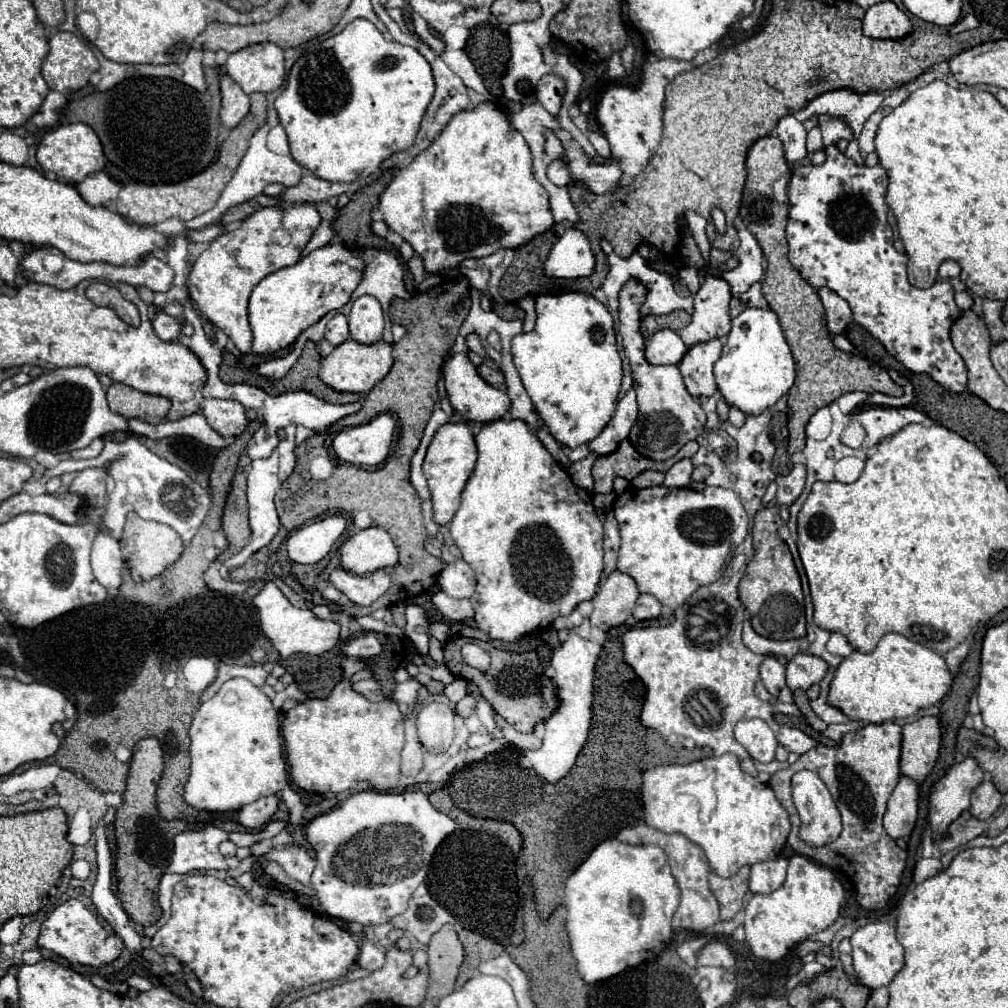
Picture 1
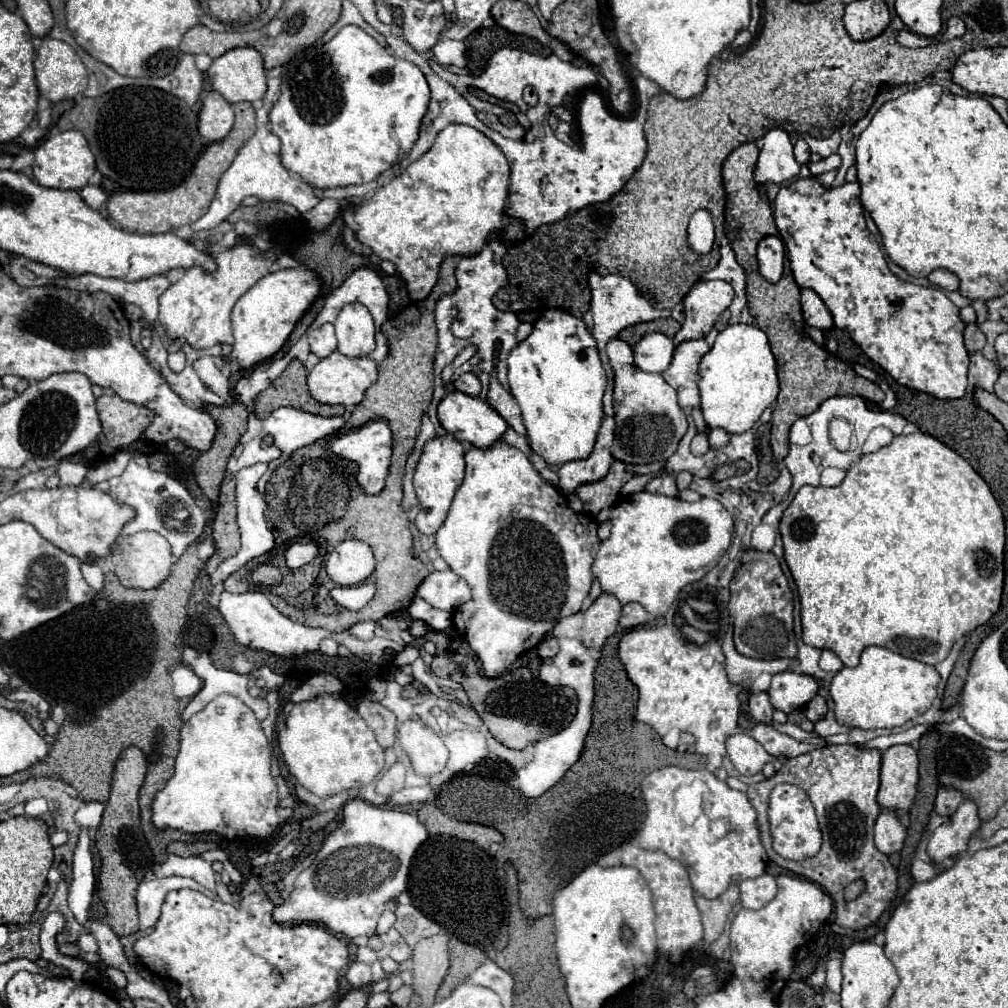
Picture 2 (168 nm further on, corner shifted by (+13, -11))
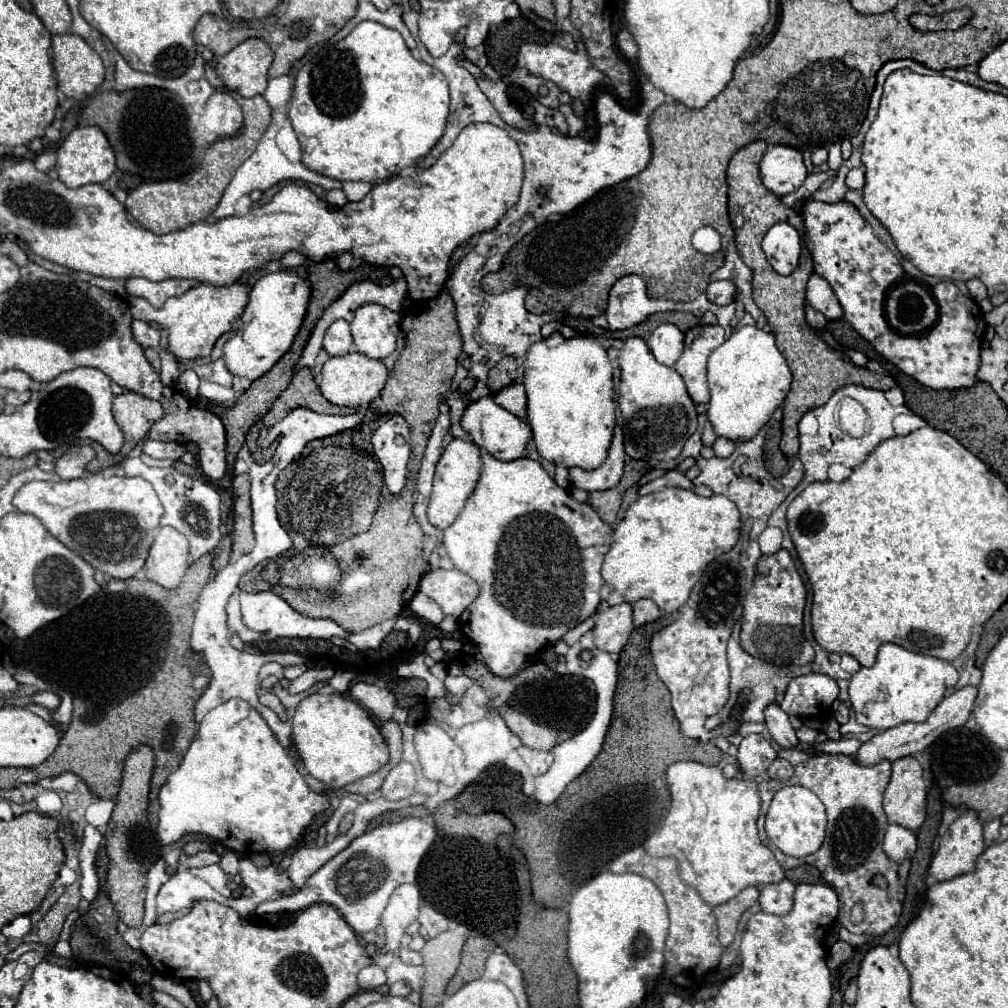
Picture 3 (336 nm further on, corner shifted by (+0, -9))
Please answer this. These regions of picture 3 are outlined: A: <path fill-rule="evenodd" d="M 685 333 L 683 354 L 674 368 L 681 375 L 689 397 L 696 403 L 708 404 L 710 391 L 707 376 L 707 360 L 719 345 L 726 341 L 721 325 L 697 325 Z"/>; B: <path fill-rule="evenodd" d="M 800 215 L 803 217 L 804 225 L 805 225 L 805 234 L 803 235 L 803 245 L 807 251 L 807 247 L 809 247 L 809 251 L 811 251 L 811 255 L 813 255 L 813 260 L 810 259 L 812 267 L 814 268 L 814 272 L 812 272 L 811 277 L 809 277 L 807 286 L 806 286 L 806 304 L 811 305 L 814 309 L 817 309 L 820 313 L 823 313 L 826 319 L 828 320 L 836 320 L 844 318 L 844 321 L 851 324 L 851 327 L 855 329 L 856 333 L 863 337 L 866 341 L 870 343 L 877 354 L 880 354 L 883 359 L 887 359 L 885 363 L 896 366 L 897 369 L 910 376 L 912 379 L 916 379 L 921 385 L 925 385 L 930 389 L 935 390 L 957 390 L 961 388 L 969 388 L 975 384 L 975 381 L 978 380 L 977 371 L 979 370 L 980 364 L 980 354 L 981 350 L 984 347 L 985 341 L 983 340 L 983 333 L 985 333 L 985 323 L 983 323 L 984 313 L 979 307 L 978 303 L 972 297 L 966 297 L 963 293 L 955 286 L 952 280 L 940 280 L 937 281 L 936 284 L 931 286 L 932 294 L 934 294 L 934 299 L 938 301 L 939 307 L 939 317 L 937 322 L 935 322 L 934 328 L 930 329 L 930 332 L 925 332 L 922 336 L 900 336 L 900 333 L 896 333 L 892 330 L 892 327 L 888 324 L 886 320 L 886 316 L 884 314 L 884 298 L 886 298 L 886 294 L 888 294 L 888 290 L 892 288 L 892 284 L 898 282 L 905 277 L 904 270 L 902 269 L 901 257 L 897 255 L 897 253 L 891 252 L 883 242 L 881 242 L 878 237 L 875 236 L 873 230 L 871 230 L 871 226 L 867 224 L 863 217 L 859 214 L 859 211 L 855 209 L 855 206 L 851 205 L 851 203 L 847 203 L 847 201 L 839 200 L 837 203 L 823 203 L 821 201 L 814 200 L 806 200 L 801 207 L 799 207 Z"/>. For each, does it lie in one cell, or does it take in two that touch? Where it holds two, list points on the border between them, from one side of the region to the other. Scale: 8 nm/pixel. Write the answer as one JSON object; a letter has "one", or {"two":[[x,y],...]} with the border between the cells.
{"A":"one","B":{"two":[[814,272],[821,276],[832,289],[842,309],[843,317]]}}

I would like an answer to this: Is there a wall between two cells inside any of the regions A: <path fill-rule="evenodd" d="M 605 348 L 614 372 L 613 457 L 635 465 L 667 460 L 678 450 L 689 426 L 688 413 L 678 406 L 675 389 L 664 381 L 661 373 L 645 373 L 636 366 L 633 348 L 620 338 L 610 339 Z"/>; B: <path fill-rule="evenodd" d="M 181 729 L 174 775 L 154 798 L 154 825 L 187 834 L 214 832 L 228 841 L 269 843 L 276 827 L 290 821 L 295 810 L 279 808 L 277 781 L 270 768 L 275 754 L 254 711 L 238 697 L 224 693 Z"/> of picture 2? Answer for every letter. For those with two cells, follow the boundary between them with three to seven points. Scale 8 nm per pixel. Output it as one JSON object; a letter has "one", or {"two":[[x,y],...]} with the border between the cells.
{"A":"one","B":"one"}

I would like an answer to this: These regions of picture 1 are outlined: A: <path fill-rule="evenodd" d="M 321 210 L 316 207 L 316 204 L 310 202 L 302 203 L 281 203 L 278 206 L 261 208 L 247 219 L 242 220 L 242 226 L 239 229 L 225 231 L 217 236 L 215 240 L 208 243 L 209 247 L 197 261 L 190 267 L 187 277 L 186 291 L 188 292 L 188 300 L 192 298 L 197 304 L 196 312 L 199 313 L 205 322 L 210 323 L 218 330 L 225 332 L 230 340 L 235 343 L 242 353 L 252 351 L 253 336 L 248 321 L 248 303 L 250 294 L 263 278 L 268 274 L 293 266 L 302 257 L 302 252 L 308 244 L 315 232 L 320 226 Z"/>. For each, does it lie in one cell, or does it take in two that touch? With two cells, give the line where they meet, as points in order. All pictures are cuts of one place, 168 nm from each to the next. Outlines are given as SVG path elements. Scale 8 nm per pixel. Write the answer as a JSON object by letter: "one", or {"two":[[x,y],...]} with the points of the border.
{"A":"one"}

